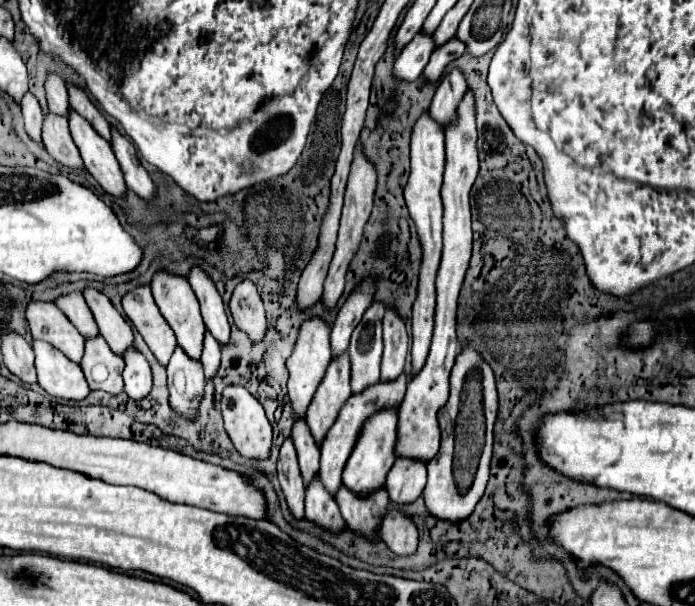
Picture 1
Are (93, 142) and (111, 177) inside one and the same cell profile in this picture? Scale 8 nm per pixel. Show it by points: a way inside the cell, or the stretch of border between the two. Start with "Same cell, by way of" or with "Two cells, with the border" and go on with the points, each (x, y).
Same cell, by way of (99, 158)

